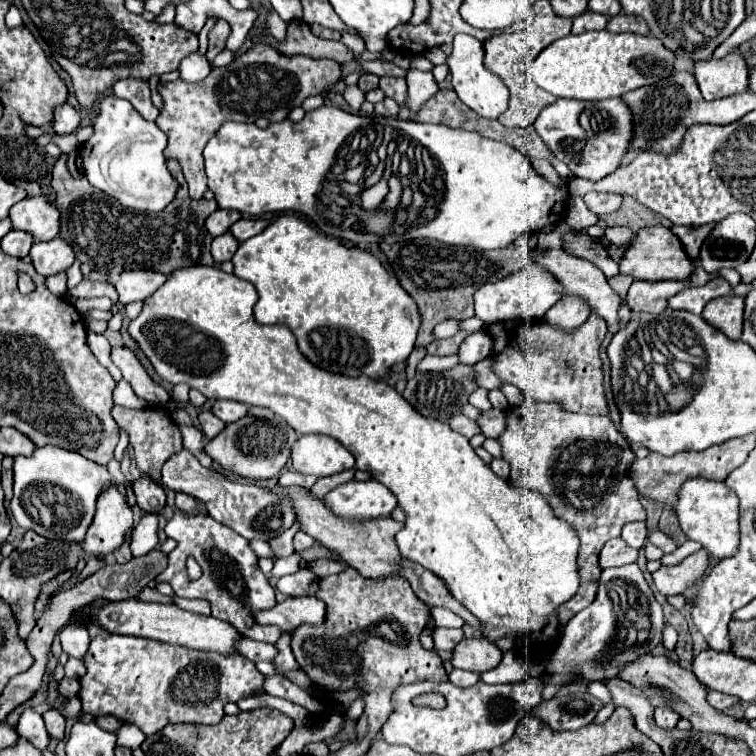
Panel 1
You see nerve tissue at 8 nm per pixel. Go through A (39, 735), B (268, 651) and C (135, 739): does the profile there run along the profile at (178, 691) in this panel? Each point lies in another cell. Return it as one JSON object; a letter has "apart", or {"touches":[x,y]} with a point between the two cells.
{"A":"apart","B":{"touches":[246,657]},"C":{"touches":[136,726]}}

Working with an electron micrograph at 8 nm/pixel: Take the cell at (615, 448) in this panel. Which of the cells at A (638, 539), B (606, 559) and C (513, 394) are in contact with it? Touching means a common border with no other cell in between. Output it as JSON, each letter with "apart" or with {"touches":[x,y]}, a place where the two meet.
{"A":{"touches":[629,522]},"B":{"touches":[601,548]},"C":{"touches":[517,403]}}

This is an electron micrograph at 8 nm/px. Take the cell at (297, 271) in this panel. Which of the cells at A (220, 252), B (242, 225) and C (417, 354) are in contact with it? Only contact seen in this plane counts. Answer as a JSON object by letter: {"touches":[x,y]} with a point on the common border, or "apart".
{"A":{"touches":[234,252]},"B":{"touches":[255,234]},"C":{"touches":[410,353]}}

